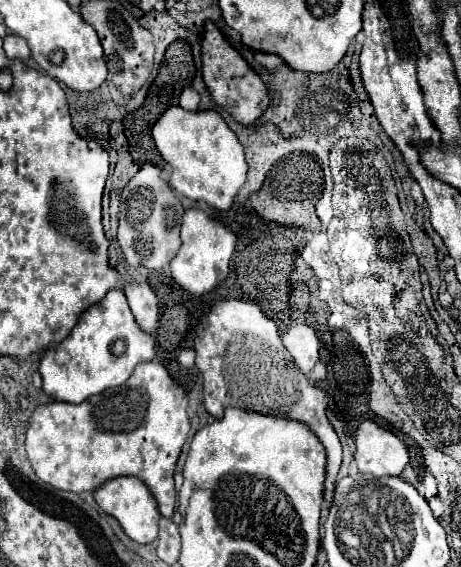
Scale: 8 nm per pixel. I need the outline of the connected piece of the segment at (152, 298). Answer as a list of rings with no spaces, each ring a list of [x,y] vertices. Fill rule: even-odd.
[[[126,283],[124,293],[138,327],[152,335],[158,327],[158,297],[148,283]]]

